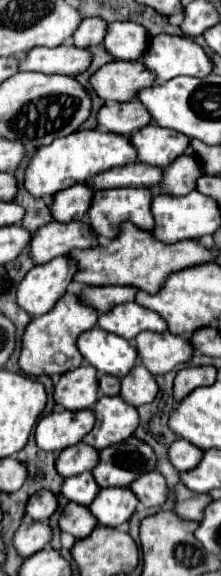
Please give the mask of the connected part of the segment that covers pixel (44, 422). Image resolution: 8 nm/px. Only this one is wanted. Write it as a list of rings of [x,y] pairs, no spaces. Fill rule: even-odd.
[[[93,409],[83,411],[53,411],[45,415],[35,429],[35,439],[43,451],[61,451],[77,445],[95,425]]]

